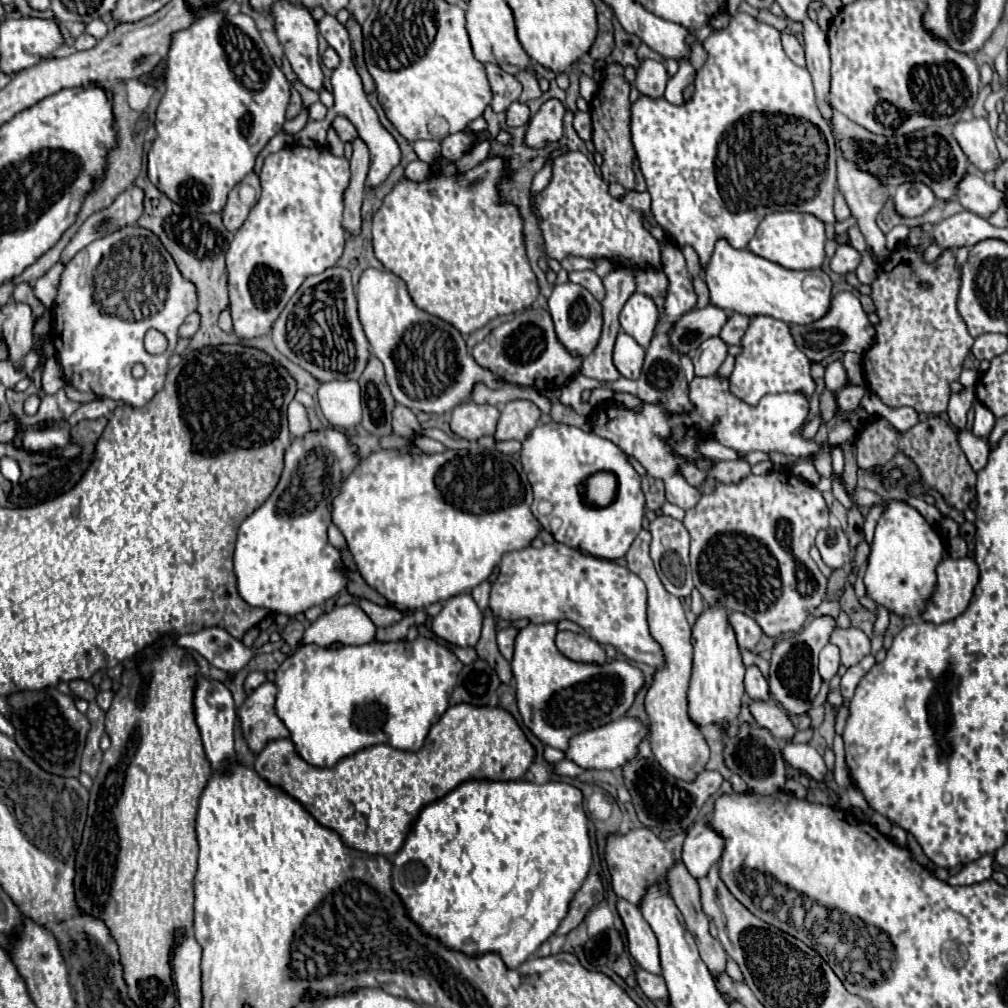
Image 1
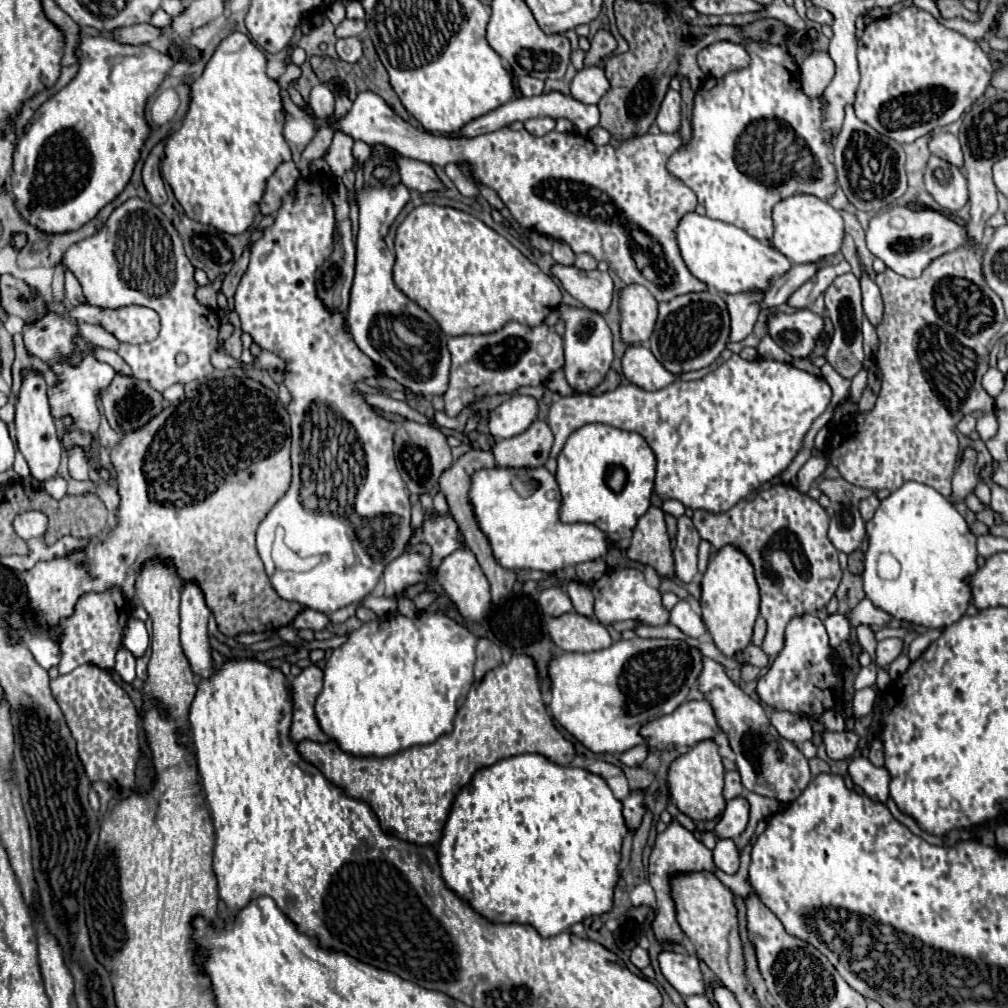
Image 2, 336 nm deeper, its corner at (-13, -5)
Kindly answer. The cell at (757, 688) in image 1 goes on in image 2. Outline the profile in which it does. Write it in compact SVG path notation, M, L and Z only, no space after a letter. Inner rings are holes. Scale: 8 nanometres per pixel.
M773 710L771 714L771 724L777 728L777 732L795 742L795 744L803 744L807 740L811 740L813 732L811 732L811 724L807 718L787 712L787 710Z

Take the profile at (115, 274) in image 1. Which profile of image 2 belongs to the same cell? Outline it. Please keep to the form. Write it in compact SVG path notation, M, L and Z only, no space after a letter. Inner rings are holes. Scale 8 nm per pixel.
M129 198L119 208L113 210L105 226L95 236L73 244L61 258L61 264L65 266L65 270L73 272L79 284L83 286L87 304L97 306L101 310L119 310L119 308L135 304L135 306L147 306L159 314L161 330L153 342L119 344L117 348L117 354L131 366L135 378L145 380L149 382L151 388L155 388L157 392L163 392L173 384L187 384L191 380L205 378L207 374L213 372L209 358L217 350L217 344L219 344L217 334L219 334L221 318L215 310L209 310L207 306L199 304L199 300L195 298L195 292L199 288L195 280L195 266L185 256L183 240L179 232L173 228L169 218L157 206L153 206L151 202L139 200L139 198ZM179 352L185 352L189 356L185 366L175 364L175 356Z

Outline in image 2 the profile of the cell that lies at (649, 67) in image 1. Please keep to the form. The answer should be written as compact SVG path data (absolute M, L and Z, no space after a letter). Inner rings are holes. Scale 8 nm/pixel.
M667 90L659 114L657 114L657 126L661 132L677 132L681 122L681 96L677 90Z

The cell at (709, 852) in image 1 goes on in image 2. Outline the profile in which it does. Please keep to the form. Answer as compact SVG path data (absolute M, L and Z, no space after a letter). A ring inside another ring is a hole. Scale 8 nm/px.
M743 798L729 800L719 822L715 824L715 836L735 840L745 830L747 820L749 820L749 804L745 804Z

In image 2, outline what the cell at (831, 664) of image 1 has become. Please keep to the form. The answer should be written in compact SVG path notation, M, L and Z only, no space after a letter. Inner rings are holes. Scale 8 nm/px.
M833 614L829 616L825 622L825 628L827 628L827 634L829 634L829 644L831 648L837 648L841 646L843 642L849 642L849 622L845 620L843 614Z

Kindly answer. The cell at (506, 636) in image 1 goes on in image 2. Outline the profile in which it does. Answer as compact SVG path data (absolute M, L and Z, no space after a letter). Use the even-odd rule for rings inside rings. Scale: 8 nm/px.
M547 588L545 592L541 592L539 608L541 608L543 616L547 616L547 618L553 618L553 616L557 618L557 616L563 616L573 610L567 592L563 592L561 588Z

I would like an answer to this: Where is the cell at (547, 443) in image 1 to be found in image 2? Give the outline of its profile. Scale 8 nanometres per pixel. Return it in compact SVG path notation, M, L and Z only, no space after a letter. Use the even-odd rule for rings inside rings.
M585 424L567 438L557 456L555 480L561 490L559 520L595 524L605 532L609 544L619 544L633 536L633 528L651 506L655 454L637 432L607 424Z

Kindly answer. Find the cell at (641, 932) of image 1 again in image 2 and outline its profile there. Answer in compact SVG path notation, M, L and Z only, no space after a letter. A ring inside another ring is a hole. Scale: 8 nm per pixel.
M663 950L659 954L659 966L661 966L665 980L681 996L705 992L705 982L703 982L701 970L699 970L699 960L695 956Z

